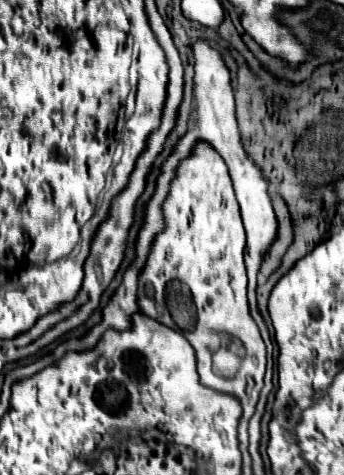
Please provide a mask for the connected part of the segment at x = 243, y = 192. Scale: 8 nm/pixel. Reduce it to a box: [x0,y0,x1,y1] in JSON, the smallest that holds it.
[192,41,278,349]

